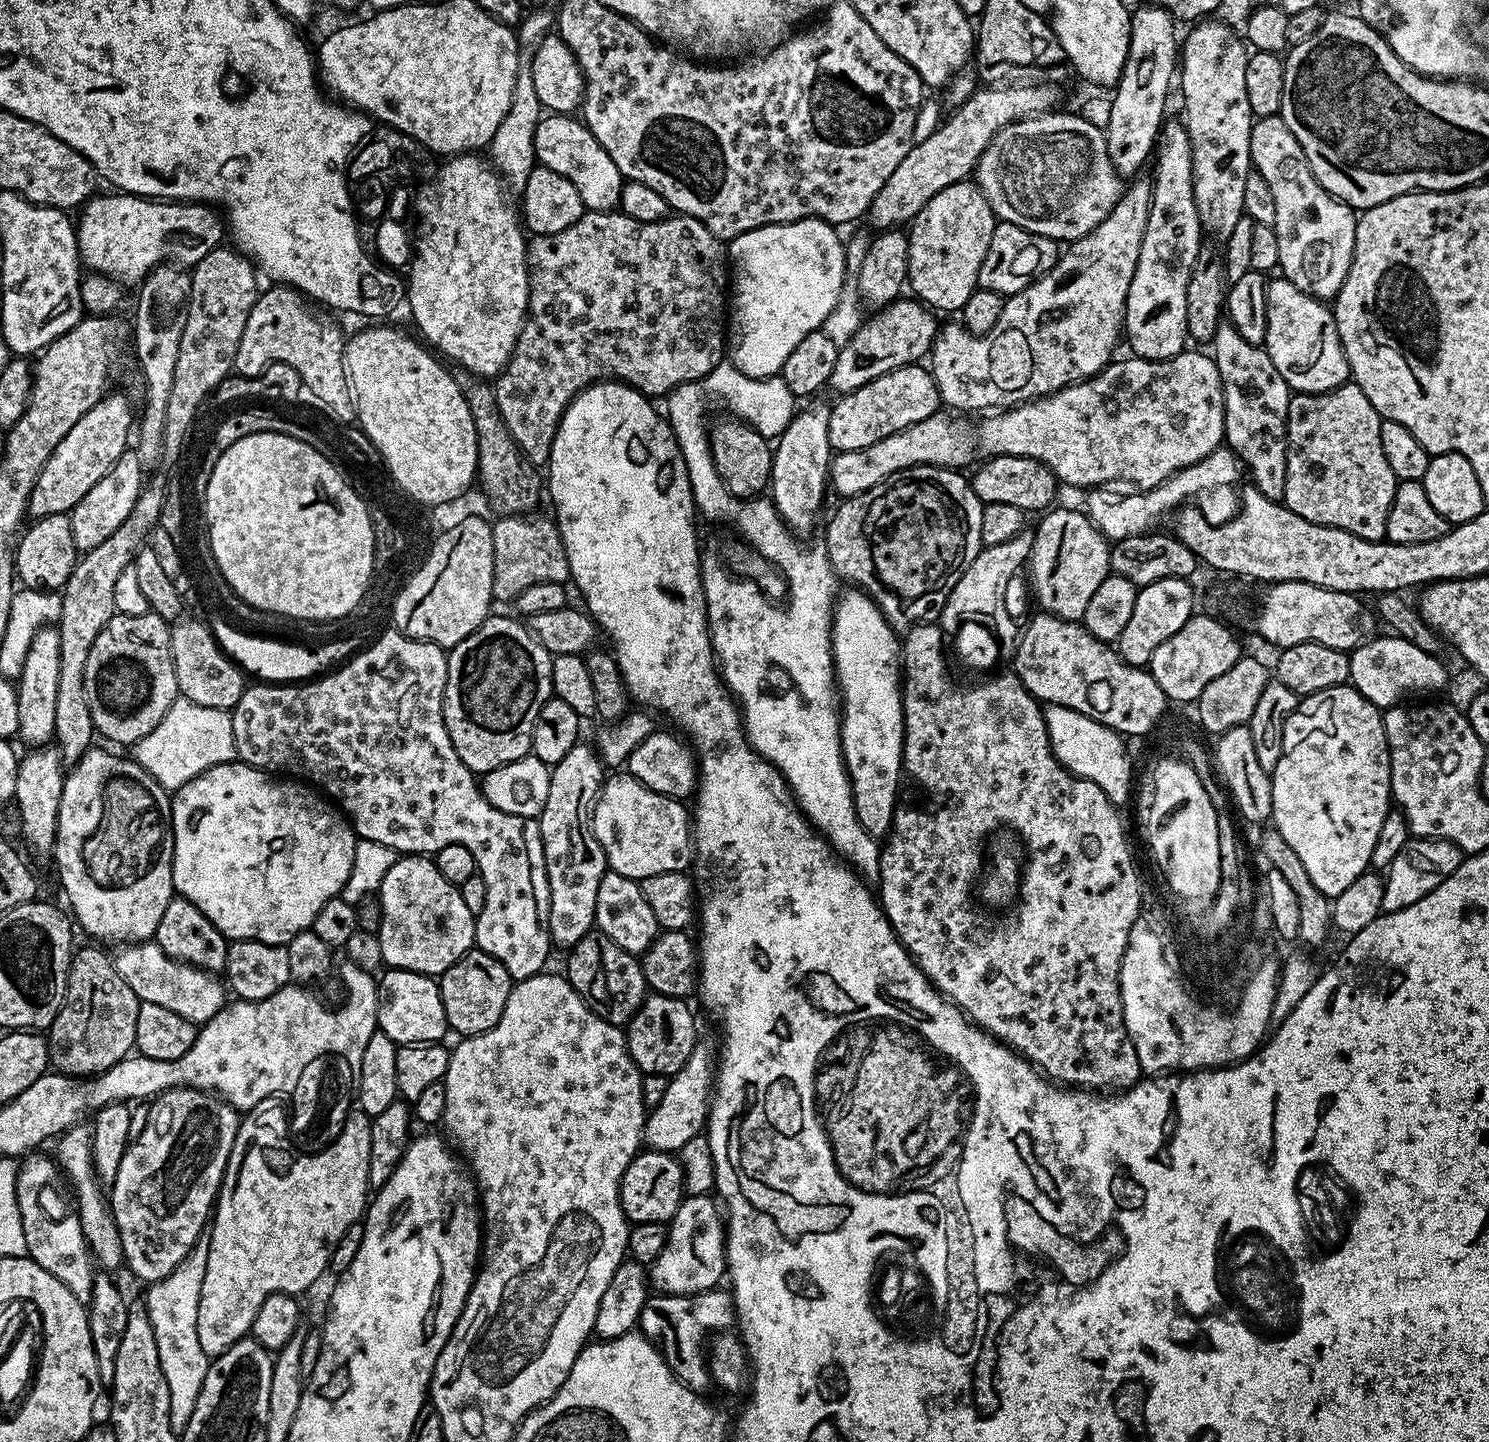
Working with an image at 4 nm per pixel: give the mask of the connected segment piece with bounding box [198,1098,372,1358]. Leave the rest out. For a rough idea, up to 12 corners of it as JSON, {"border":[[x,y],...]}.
{"border":[[247,1109],[210,1220],[198,1342],[329,1271],[370,1203],[370,1117],[292,1160]]}

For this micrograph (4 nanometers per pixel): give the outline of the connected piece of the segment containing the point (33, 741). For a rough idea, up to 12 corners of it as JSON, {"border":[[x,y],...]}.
{"border":[[34,634],[18,677],[18,740],[55,737],[60,634]]}

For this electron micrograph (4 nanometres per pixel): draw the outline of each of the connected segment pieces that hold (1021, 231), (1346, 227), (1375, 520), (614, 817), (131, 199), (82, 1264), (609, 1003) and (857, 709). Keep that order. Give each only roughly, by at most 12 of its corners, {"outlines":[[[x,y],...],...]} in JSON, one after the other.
{"outlines":[[[997,223],[978,285],[1007,298],[1045,276],[1061,245]],[[1278,116],[1253,123],[1274,190],[1278,268],[1317,300],[1338,293],[1357,213],[1325,192]],[[1354,382],[1293,395],[1282,503],[1383,541],[1397,479]],[[609,775],[592,829],[637,882],[694,860],[689,809]],[[93,195],[76,244],[93,273],[139,285],[225,243],[203,202]],[[44,1150],[19,1161],[18,1211],[29,1260],[74,1298],[92,1298],[94,1261],[78,1218],[40,1197],[57,1183]],[[599,930],[567,956],[566,979],[606,1022],[646,995],[643,963]],[[859,587],[832,609],[858,822],[887,837],[904,766],[902,644]]]}

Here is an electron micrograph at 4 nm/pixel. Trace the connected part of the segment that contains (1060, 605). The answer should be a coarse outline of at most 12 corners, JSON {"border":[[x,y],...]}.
{"border":[[1083,511],[1039,517],[1030,557],[1047,615],[1080,622],[1110,574]]}

